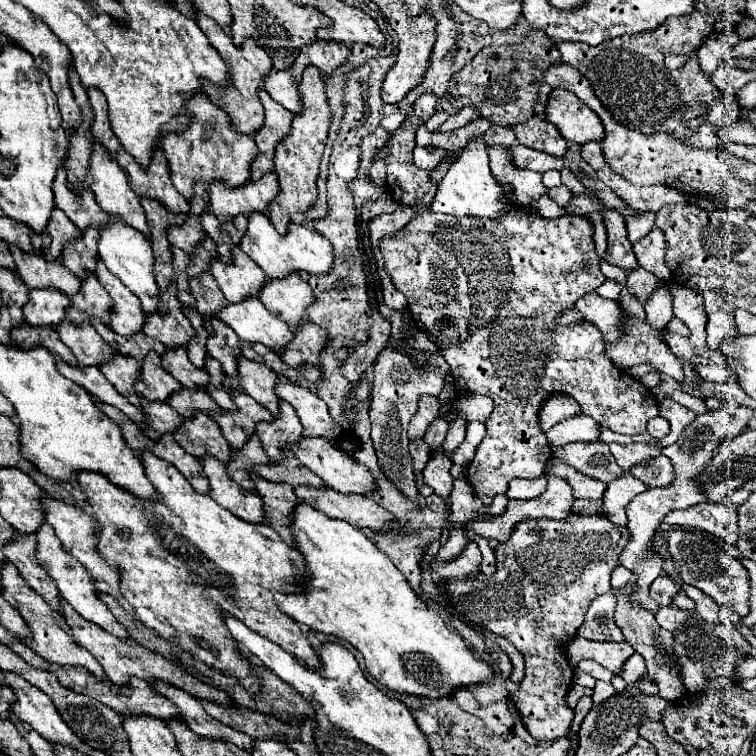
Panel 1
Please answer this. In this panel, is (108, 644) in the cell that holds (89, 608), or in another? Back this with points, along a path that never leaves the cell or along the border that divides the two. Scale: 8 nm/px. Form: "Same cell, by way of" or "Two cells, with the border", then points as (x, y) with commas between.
Two cells, with the border (63, 600), (66, 600), (68, 605), (84, 619), (101, 627), (104, 631), (114, 635), (114, 637), (131, 641)

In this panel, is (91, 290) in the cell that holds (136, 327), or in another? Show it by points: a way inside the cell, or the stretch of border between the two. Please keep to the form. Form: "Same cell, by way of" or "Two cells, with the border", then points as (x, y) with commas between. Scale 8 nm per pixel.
Two cells, with the border (95, 274), (100, 280), (102, 287), (113, 299), (113, 309), (109, 316), (110, 326)

